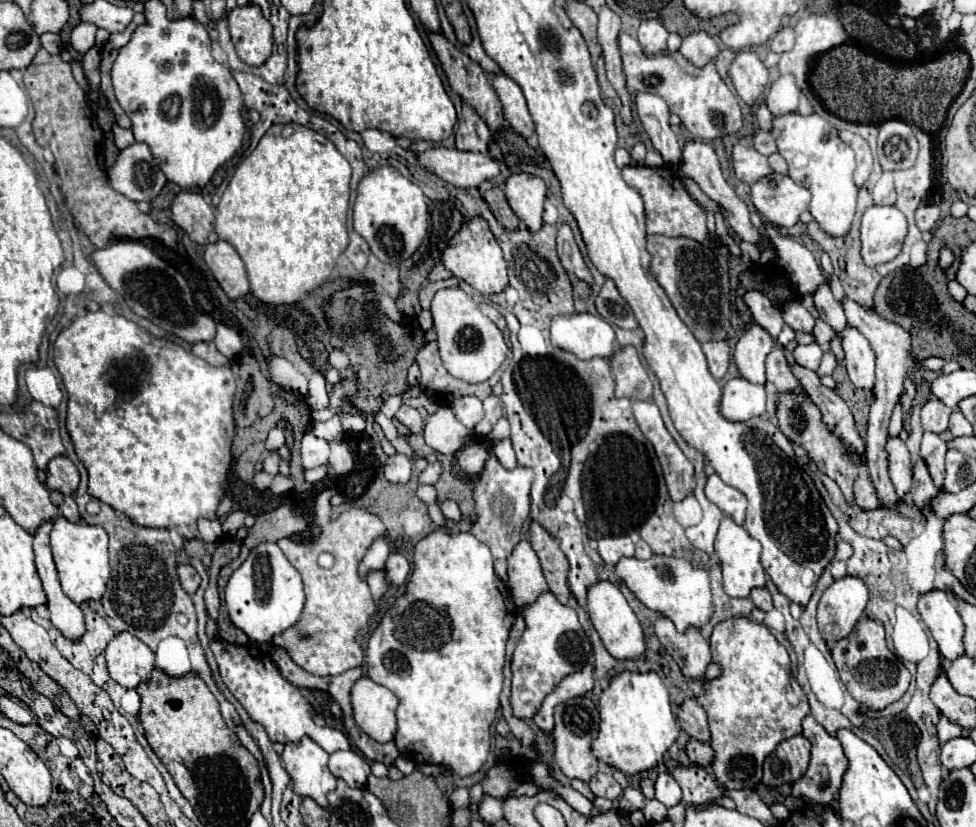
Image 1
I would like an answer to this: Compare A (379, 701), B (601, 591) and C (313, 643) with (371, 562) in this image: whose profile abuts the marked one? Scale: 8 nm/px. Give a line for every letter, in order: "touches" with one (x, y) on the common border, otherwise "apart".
A: apart
B: apart
C: touches (365, 554)

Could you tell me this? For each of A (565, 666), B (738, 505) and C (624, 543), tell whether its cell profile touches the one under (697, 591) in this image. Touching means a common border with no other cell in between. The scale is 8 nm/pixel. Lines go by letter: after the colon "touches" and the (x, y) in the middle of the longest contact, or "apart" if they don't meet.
A: apart
B: apart
C: touches (624, 556)

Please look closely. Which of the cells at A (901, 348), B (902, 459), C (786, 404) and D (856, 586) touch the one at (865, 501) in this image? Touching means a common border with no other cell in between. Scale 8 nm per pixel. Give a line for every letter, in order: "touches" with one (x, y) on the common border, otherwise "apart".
A: touches (872, 484)
B: apart
C: touches (853, 486)
D: apart

